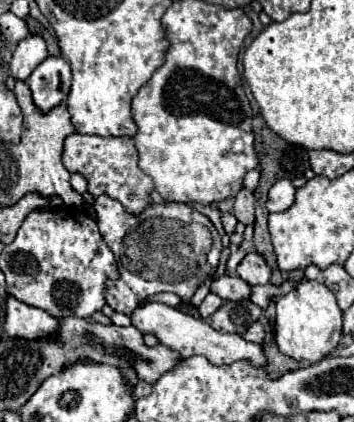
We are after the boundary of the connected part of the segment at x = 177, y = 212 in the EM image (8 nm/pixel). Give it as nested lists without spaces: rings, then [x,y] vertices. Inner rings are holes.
[[[99,196],[95,200],[95,212],[97,212],[97,224],[101,236],[105,238],[107,246],[113,250],[121,274],[119,280],[107,282],[107,290],[105,290],[105,300],[115,312],[131,314],[141,300],[159,292],[173,292],[181,298],[183,304],[189,304],[199,284],[205,282],[203,276],[199,276],[199,270],[201,274],[207,272],[207,278],[211,278],[217,270],[219,250],[221,250],[219,234],[215,228],[209,228],[211,230],[209,234],[205,226],[197,224],[197,220],[193,220],[195,210],[189,208],[187,204],[177,204],[177,202],[153,204],[139,216],[133,216],[117,200],[109,196]],[[209,250],[213,250],[213,258],[209,258],[207,262],[205,256]]]

